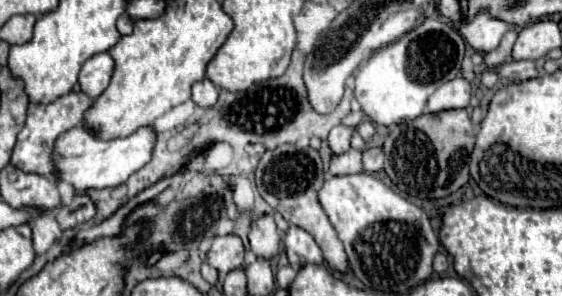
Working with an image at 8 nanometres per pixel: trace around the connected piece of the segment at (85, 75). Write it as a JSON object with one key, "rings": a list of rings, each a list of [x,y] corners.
{"rings":[[[108,52],[88,58],[78,78],[82,92],[86,92],[90,98],[98,98],[108,88],[108,82],[112,80],[112,70],[114,70],[114,58]]]}

